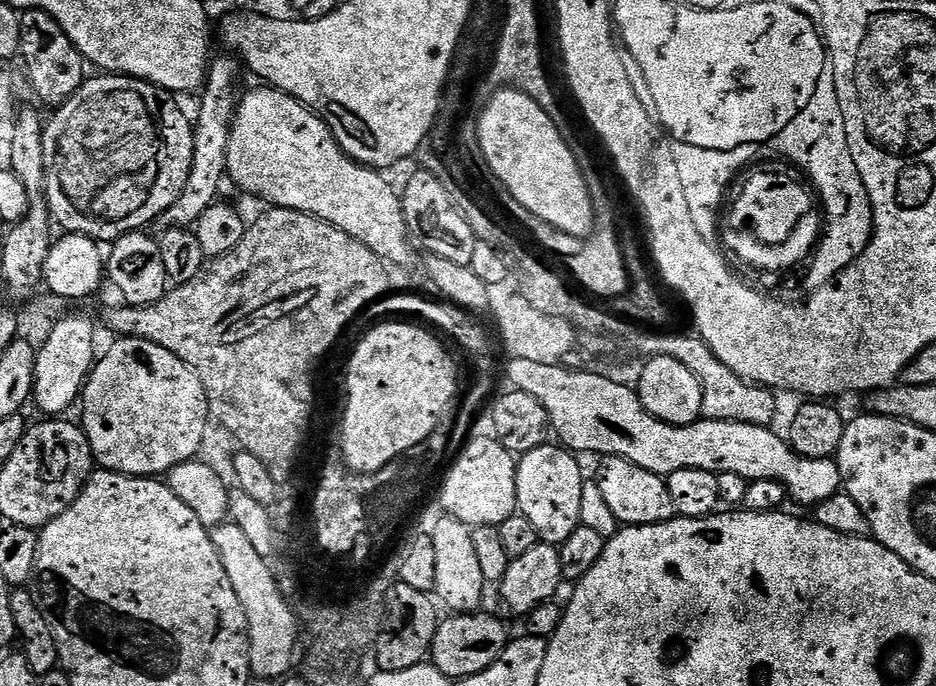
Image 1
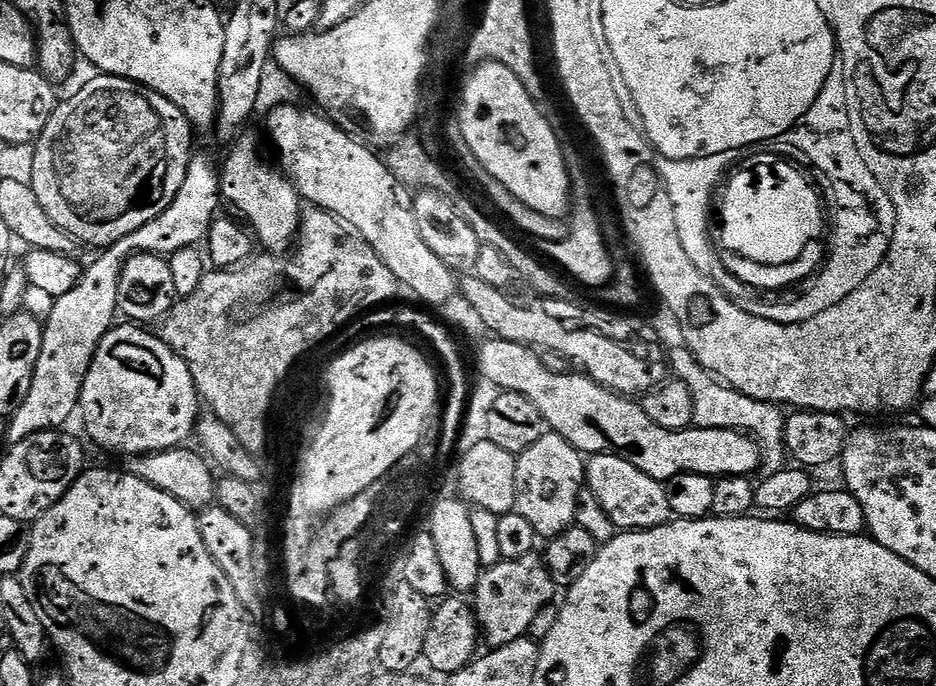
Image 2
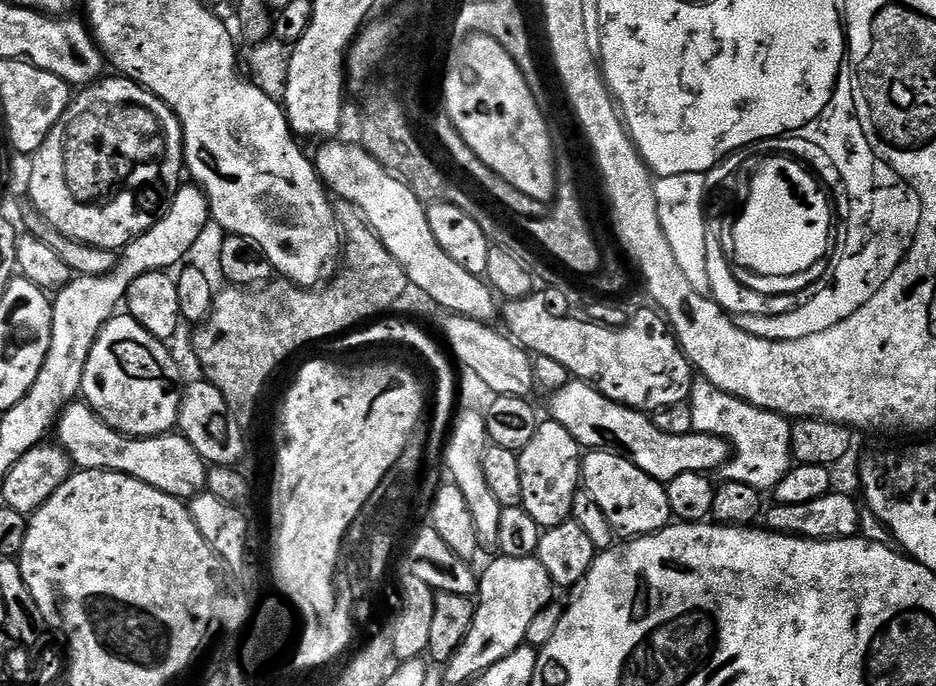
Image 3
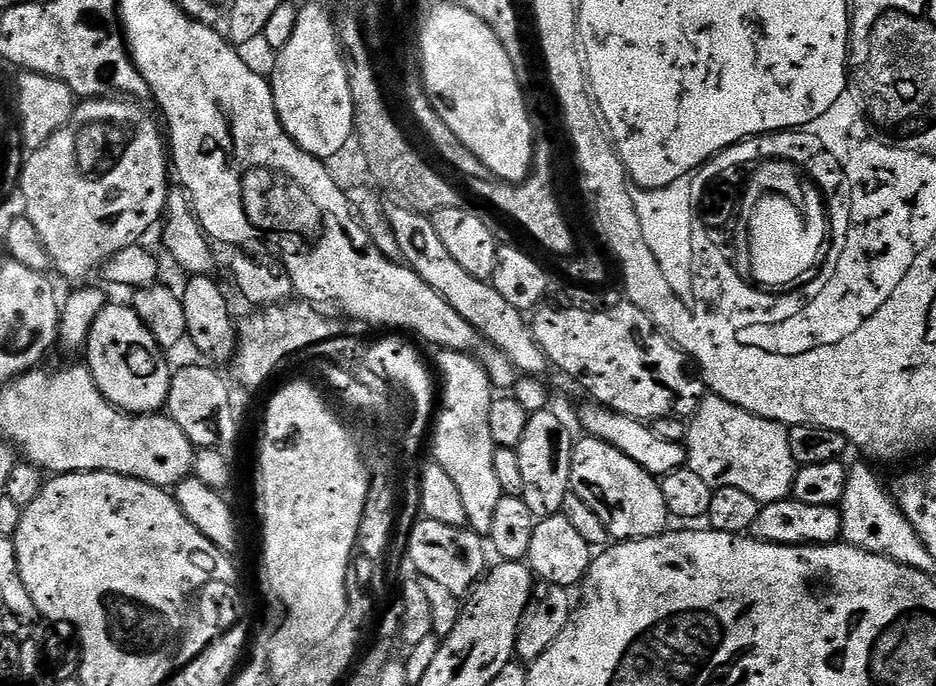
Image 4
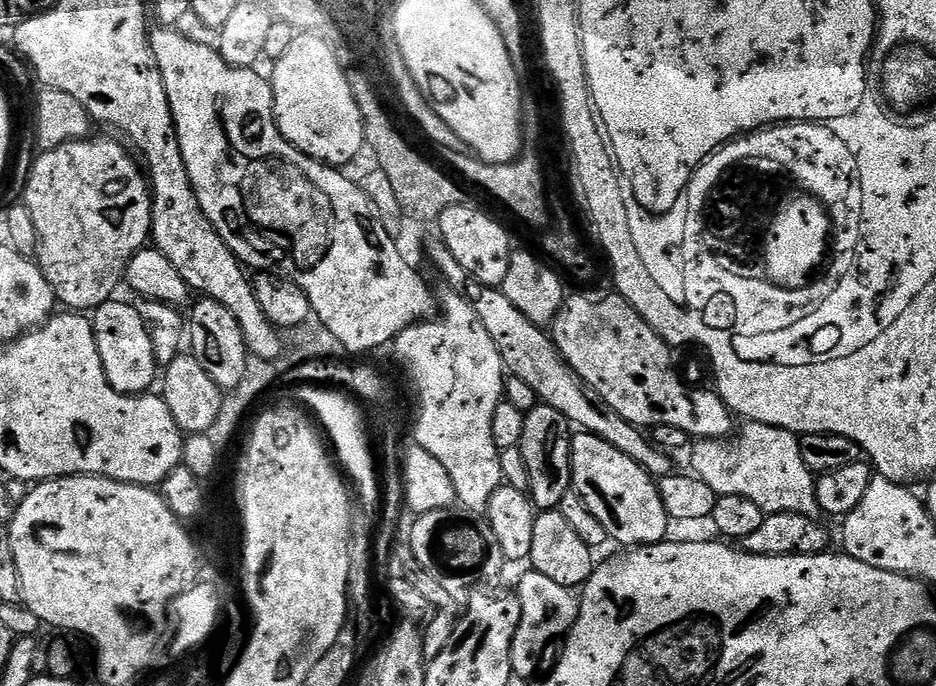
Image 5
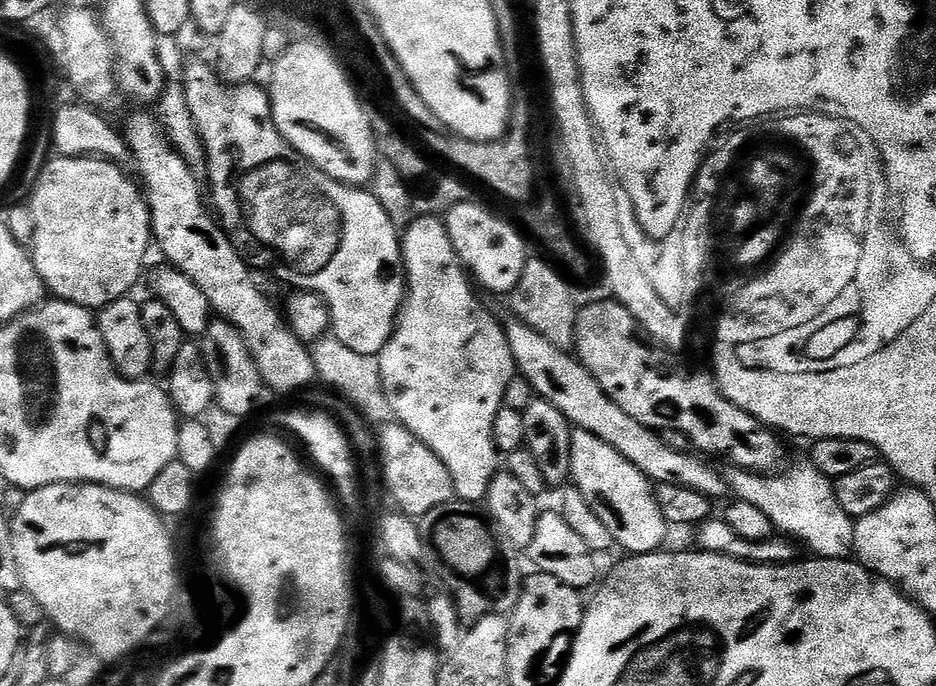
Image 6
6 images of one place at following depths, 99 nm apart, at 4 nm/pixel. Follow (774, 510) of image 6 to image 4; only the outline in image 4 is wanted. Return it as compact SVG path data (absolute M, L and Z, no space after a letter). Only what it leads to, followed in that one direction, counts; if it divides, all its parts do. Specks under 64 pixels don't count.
M715 394L705 395L700 407L696 409L695 416L687 421L686 466L694 470L694 474L698 474L698 478L703 478L706 486L713 490L717 488L742 490L762 506L789 499L798 471L794 454L790 454L790 438L785 425L750 414Z

